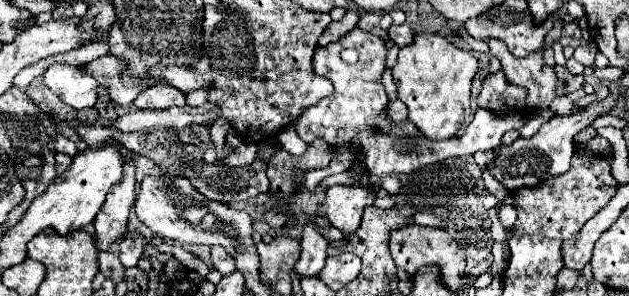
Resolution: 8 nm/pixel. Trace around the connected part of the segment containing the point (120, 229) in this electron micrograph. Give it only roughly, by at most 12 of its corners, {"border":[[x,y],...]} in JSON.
{"border":[[134,159],[94,219],[98,253],[122,239],[136,199]]}

